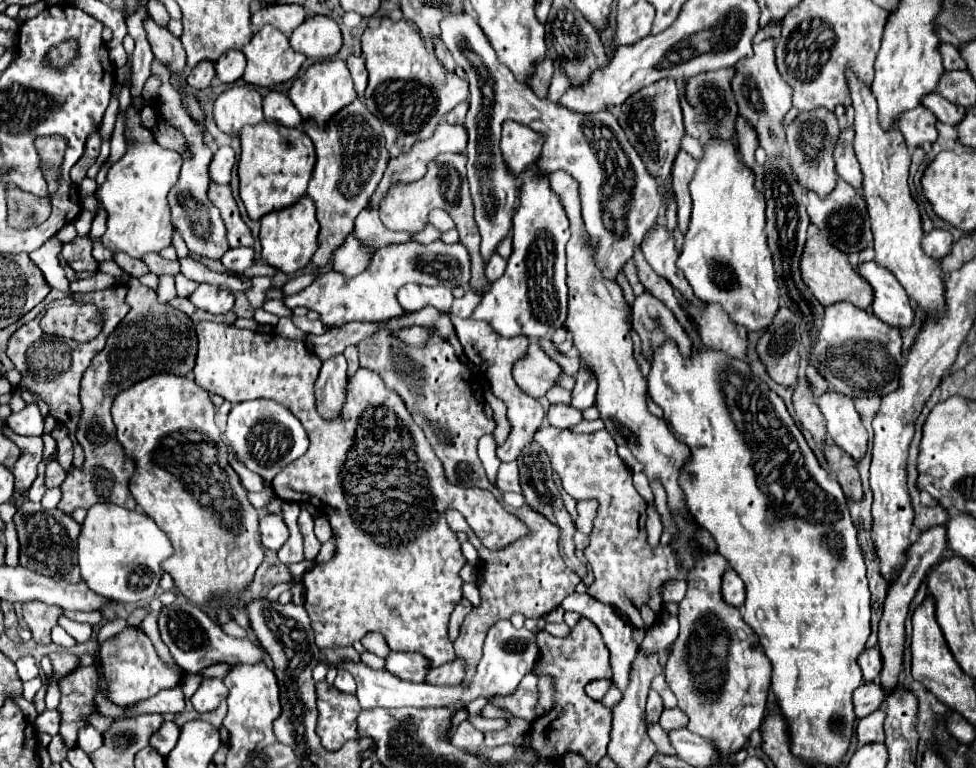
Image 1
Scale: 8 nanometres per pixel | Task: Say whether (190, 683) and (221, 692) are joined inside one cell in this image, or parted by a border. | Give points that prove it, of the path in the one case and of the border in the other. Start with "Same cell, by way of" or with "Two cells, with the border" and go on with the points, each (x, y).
Two cells, with the border (190, 700), (191, 697), (195, 695), (195, 691), (199, 689), (199, 685), (201, 685), (201, 683), (203, 682), (203, 678)

